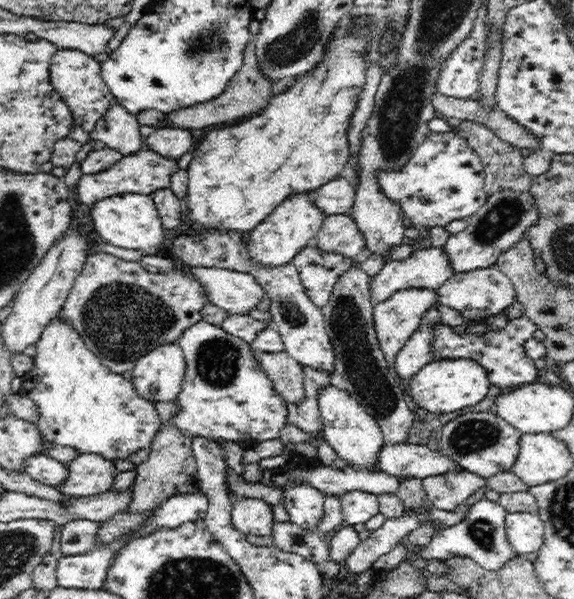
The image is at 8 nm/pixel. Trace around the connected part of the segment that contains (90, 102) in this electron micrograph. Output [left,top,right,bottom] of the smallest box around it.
[49,48,115,132]

